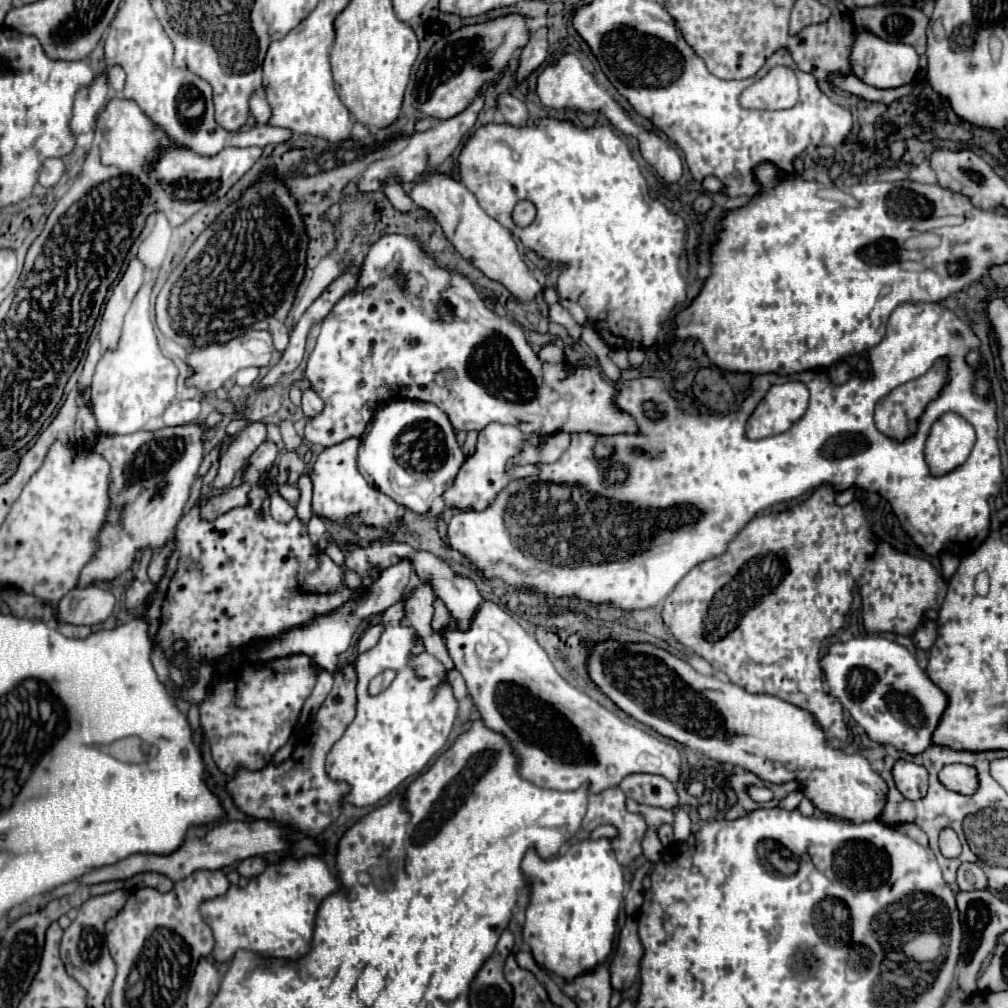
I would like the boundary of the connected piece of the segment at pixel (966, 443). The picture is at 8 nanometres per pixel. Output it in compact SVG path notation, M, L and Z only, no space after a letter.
M945 414L935 422L925 446L925 458L931 474L947 474L961 466L973 446L973 426L957 414Z

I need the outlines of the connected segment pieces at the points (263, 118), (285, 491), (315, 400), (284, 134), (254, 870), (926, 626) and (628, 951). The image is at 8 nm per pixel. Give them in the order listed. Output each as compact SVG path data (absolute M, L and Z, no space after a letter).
M257 92L257 94L251 96L251 112L253 112L257 124L267 124L269 122L269 118L271 118L271 106L265 100L263 94Z
M281 484L279 486L279 494L291 504L291 506L297 506L299 502L299 488L295 484Z
M303 388L303 404L301 404L305 416L313 418L317 412L323 410L323 400L311 390L311 388Z
M253 126L245 132L237 132L233 134L231 138L231 146L239 146L239 148L245 148L245 146L267 146L267 144L279 144L279 142L285 142L287 138L291 136L291 132L287 128L275 128L275 126Z
M251 856L251 858L245 858L245 860L237 866L237 870L239 870L241 876L253 878L253 876L259 876L259 874L265 870L265 866L267 866L265 858L261 858L261 856Z
M933 620L921 622L921 626L917 628L917 632L913 636L917 648L921 648L921 650L929 650L933 646L935 638L937 638L937 624Z
M627 918L617 944L617 954L611 962L611 984L615 990L629 988L639 972L639 962L643 958L643 944L637 936L637 920Z

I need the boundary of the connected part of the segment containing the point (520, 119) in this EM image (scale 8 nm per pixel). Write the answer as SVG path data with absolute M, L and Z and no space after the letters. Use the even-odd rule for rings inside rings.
M501 94L497 106L499 106L501 114L505 116L505 120L507 120L511 126L525 126L525 124L527 124L529 112L527 112L525 102L521 102L519 98L515 98L515 96L511 96L511 94Z

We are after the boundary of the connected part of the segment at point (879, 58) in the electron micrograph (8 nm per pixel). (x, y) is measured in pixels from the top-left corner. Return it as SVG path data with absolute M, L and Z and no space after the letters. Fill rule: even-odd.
M857 32L857 40L851 52L853 74L865 84L875 88L897 88L913 82L919 74L919 56L913 46L901 42L883 42L871 32Z

